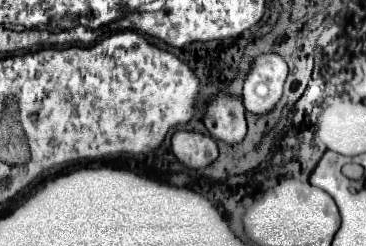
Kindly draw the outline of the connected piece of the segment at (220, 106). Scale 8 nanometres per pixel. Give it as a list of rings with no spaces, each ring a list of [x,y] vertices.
[[[219,95],[205,113],[205,127],[209,135],[227,145],[237,145],[247,135],[247,121],[243,103],[229,95]]]

